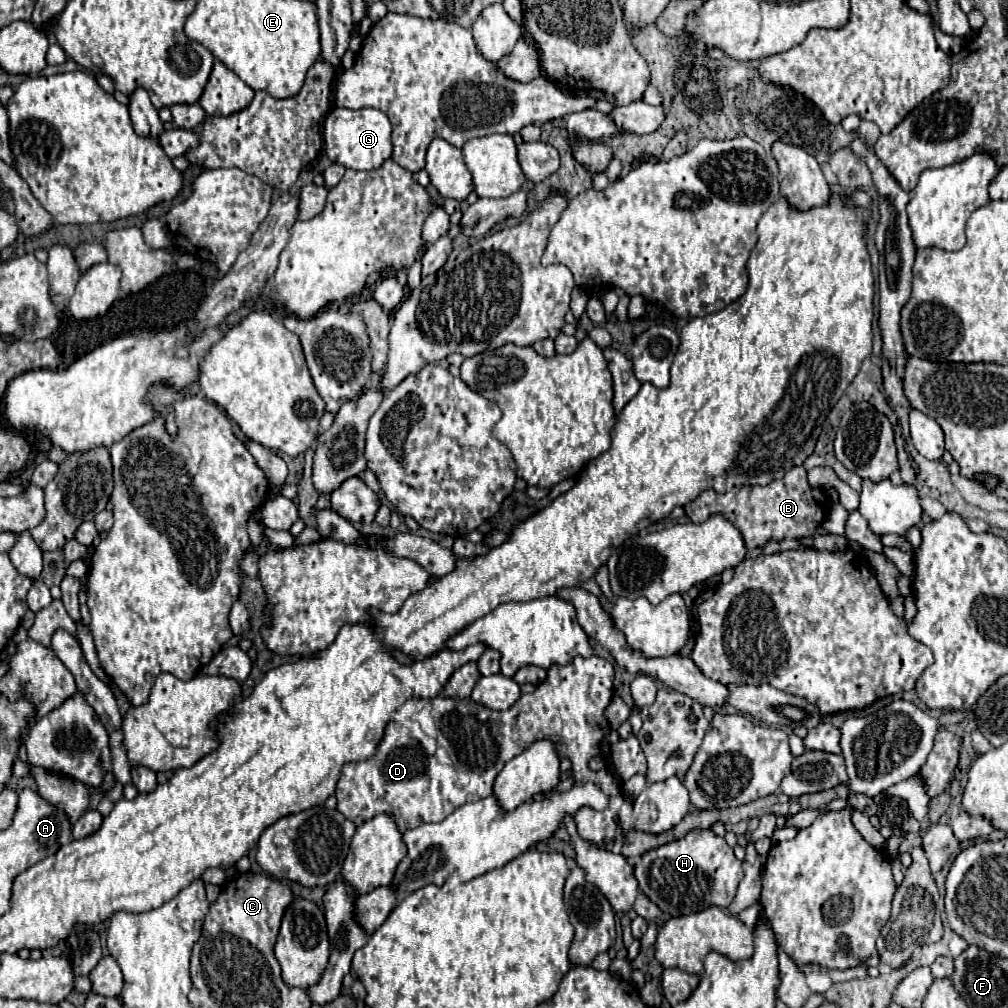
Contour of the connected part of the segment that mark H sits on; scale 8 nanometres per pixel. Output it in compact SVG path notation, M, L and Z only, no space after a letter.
M712 829L688 831L682 839L644 853L640 863L634 867L640 891L668 917L698 913L710 905L722 909L728 907L734 901L742 875L742 863L734 857L724 837L718 837Z

